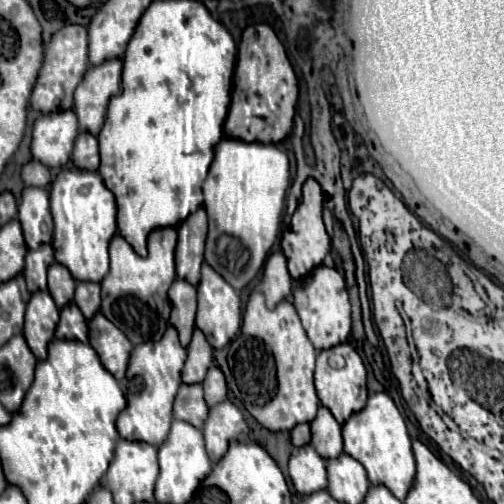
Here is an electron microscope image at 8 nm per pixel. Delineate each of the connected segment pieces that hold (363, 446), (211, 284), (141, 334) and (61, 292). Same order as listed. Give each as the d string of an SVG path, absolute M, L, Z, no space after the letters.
M370 393L368 403L364 409L350 415L350 419L342 425L342 439L344 451L360 461L368 473L372 485L386 485L394 497L400 501L406 497L408 489L414 483L416 475L416 461L410 445L410 437L406 431L406 423L386 393Z
M202 265L202 277L198 283L198 313L196 313L196 327L208 337L208 343L216 349L224 347L240 329L242 313L240 313L240 297L236 291L208 265Z
M160 227L148 235L148 255L140 257L118 233L110 241L110 271L102 285L102 307L100 311L108 317L134 345L144 341L160 341L168 327L170 301L168 289L176 279L174 271L174 247L176 229Z
M52 263L48 267L48 291L58 309L62 309L66 303L72 301L74 289L76 289L76 281L68 273L68 269L64 269L64 265L60 263Z

